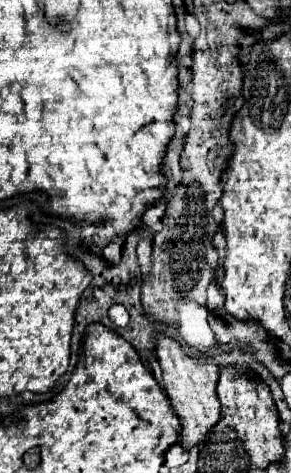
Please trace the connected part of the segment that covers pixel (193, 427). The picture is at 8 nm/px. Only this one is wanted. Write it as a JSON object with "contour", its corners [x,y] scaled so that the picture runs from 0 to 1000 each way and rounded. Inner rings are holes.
{"contour":[[[570,710],[543,715],[536,753],[557,778],[557,799],[570,808],[577,841],[625,896],[625,943],[646,951],[674,943],[756,884],[756,850],[742,841],[742,808],[756,795],[756,778],[729,765],[729,757],[653,757],[612,723]]]}

